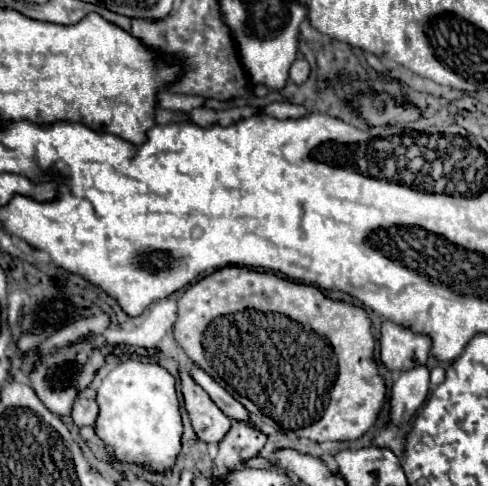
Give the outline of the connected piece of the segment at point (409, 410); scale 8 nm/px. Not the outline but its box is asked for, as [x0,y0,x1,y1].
[390,366,430,428]

